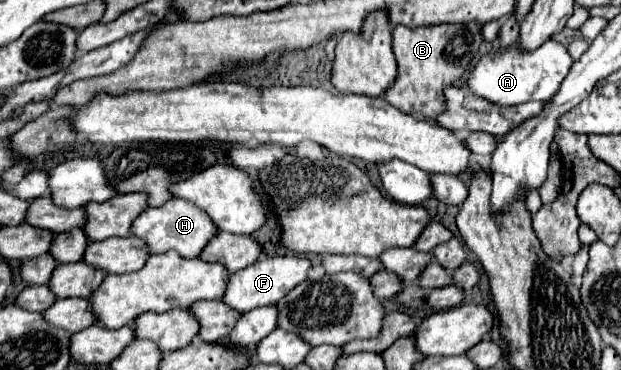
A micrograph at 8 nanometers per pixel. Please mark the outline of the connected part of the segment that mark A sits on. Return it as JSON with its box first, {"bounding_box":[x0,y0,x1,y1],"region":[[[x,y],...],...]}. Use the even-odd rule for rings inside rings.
{"bounding_box":[466,39,572,105],"region":[[[554,39],[544,41],[538,49],[528,51],[518,45],[510,45],[504,49],[496,49],[492,53],[484,53],[478,63],[472,67],[466,87],[476,97],[482,97],[496,105],[520,105],[526,101],[548,101],[552,93],[560,87],[560,81],[568,75],[572,67],[572,57],[566,47]]]}

